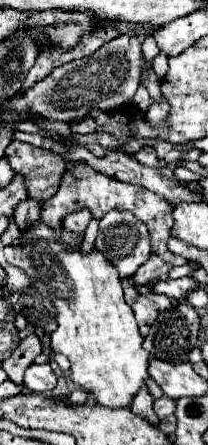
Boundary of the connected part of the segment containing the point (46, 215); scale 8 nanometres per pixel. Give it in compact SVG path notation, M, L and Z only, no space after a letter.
M68 162L66 172L62 174L58 192L48 202L42 204L42 222L46 226L54 228L56 234L58 234L58 230L62 230L64 218L68 214L84 210L84 208L90 210L92 218L96 218L96 220L100 220L110 210L128 210L128 212L132 212L140 222L144 222L148 226L148 232L150 232L150 238L152 238L152 252L154 254L158 254L164 262L168 262L172 266L182 266L182 264L188 262L184 256L172 254L168 250L168 246L166 246L166 242L170 238L170 228L172 228L172 222L174 222L174 218L172 218L174 204L170 204L160 194L154 194L154 192L150 192L150 190L146 190L142 186L110 178L110 176L94 170L86 162Z

